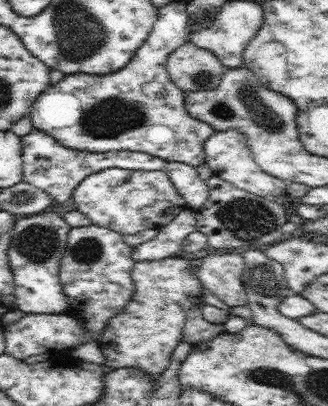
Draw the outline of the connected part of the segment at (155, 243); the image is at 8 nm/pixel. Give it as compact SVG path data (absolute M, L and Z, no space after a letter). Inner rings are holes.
M186 208L177 216L160 227L158 233L149 241L133 249L134 261L161 260L167 257L179 257L183 254L183 240L197 231L197 219L194 209Z

